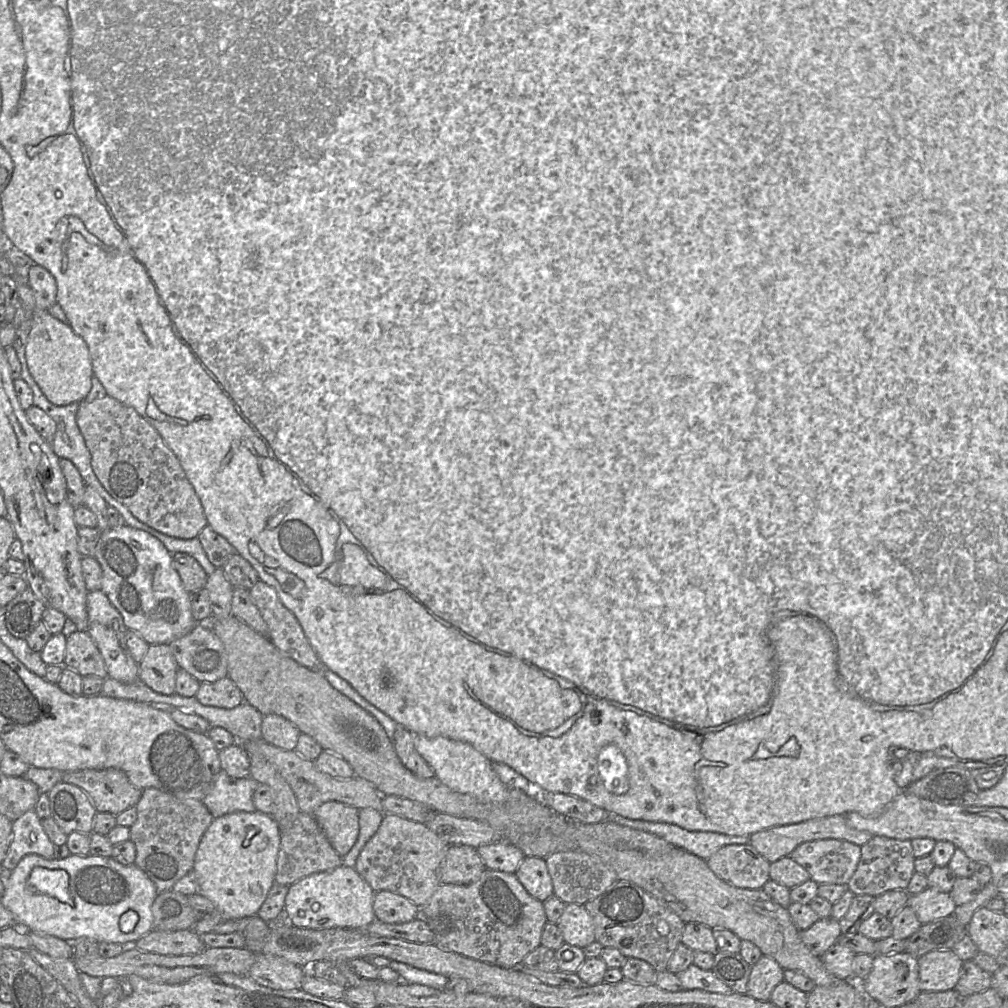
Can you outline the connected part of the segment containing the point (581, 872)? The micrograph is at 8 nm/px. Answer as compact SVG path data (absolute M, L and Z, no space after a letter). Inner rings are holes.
M582 851L555 852L546 857L545 861L553 884L553 895L565 904L584 905L618 880L616 873L609 866L599 858Z

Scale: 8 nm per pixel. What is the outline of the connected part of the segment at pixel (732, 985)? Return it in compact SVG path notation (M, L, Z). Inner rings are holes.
M718 950L711 970L732 992L746 994L751 967L739 952Z

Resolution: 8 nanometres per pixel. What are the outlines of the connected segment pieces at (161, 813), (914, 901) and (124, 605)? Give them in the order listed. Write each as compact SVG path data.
M156 788L142 790L141 797L135 808L137 819L129 827L129 839L134 843L136 848L134 864L145 872L155 884L158 893L170 891L179 879L192 871L200 840L214 818L202 801L194 799L179 800L171 794Z
M930 886L920 893L909 895L908 905L922 924L952 915L956 908L950 893Z
M124 525L102 531L93 556L102 568L103 591L120 612L125 626L136 631L149 645L170 644L190 633L198 622L192 614L191 594L184 588L179 573L173 566L172 553L153 535Z

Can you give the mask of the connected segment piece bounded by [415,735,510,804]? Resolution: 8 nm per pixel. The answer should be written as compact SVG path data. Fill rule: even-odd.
M416 735L415 747L433 768L434 776L450 789L472 795L484 803L501 804L510 796L510 789L493 769L493 761L473 745L444 736Z

